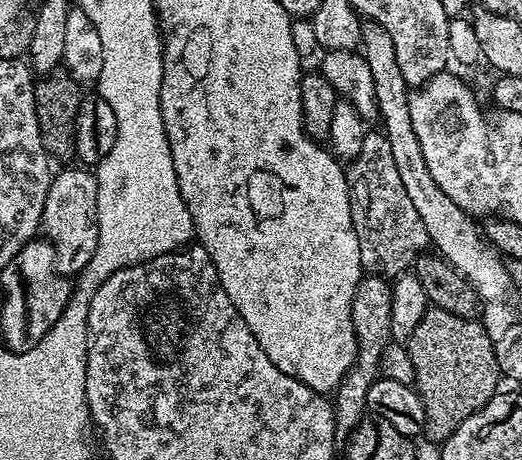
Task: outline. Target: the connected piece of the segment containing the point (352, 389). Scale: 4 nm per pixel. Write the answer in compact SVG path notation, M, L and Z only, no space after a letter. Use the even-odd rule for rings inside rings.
M366 274L360 278L357 291L354 293L351 318L355 333L356 362L343 376L342 383L339 384L333 395L336 444L346 444L357 423L366 414L368 389L374 381L378 380L380 359L392 340L390 331L391 290L392 286L385 277L378 274Z

